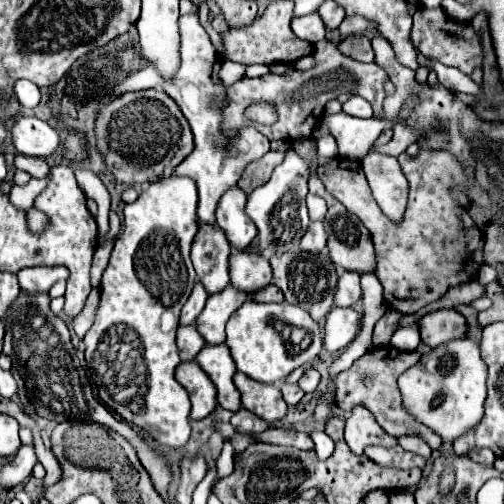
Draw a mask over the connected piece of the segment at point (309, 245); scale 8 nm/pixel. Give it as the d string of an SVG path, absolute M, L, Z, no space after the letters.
M311 222L297 248L301 252L319 254L325 248L325 244L327 244L327 234L325 234L325 228L323 228L323 222Z

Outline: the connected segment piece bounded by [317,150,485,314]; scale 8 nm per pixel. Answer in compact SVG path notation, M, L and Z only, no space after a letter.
M419 150L417 158L399 156L401 170L409 182L409 200L401 224L393 224L377 206L361 162L333 158L317 170L325 188L375 236L377 278L383 286L385 302L403 312L417 314L423 306L439 300L451 286L475 278L483 262L483 232L475 226L467 210L453 202L449 188L465 190L467 180L461 164L447 150Z

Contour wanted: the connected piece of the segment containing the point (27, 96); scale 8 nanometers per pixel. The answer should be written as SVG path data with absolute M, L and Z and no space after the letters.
M19 80L15 84L15 94L17 94L17 98L19 98L19 102L21 102L21 106L25 110L35 110L39 106L39 102L41 102L39 88L29 80Z

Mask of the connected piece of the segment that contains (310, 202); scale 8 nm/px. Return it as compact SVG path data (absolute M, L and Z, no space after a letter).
M309 194L307 196L307 208L309 208L309 218L311 220L323 220L325 218L325 212L327 212L327 206L325 206L325 200L315 196L315 194Z

